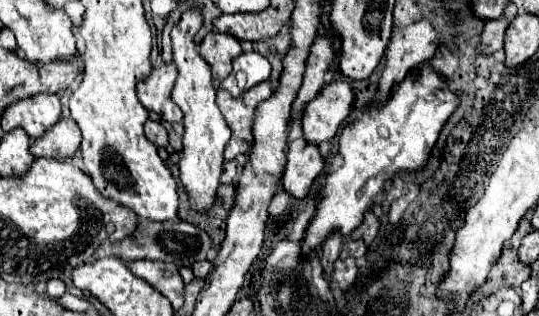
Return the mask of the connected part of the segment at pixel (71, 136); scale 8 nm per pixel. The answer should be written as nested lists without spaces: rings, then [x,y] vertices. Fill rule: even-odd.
[[[59,118],[53,130],[45,132],[31,144],[35,158],[71,158],[81,144],[81,130],[71,118]]]

